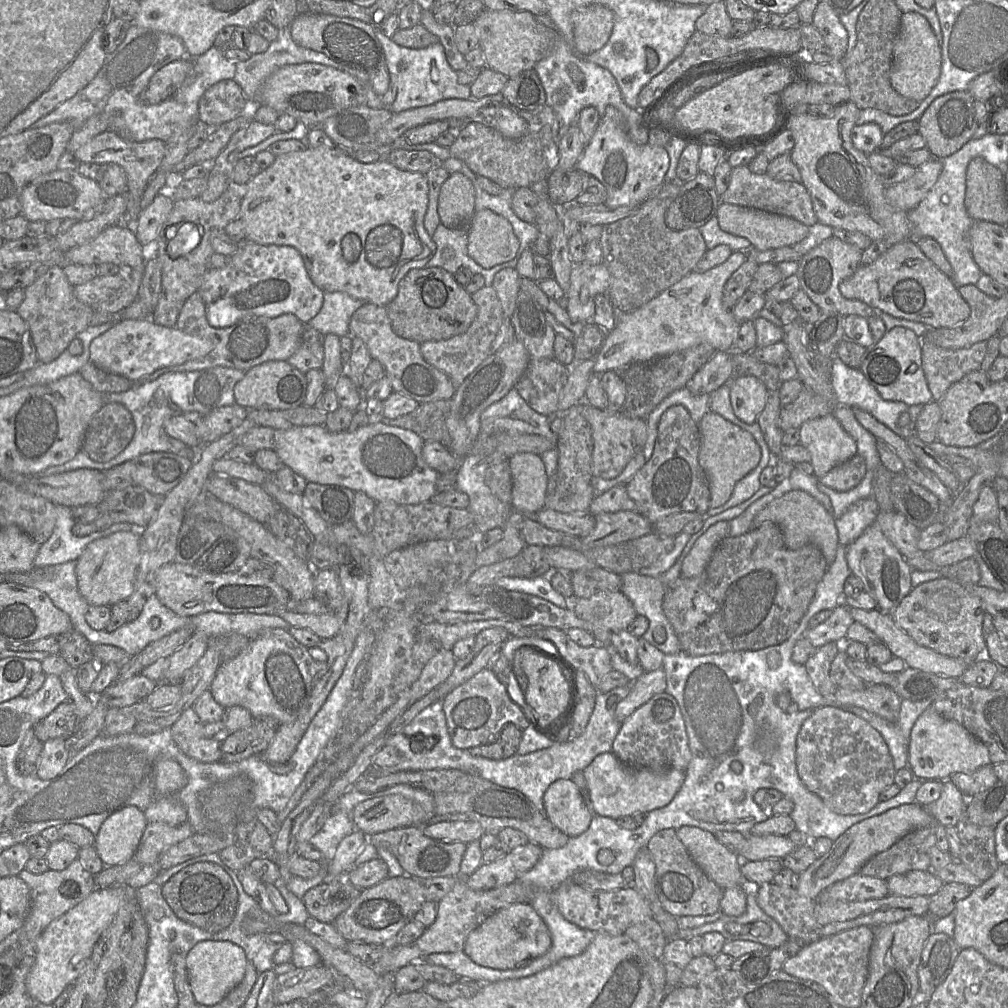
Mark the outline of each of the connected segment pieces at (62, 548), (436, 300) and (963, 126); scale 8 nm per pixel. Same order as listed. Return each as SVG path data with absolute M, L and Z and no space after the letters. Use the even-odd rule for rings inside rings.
M55 505L55 508L57 512L56 524L50 538L40 545L34 560L36 568L76 561L90 542L116 532L135 529L129 523L114 523L104 530L78 537L72 533L72 528L75 525L72 508L63 505Z
M440 267L413 268L401 279L396 297L386 306L394 332L419 344L464 333L477 315L477 305L453 274Z
M968 90L954 91L937 97L918 120L918 133L925 139L932 157L944 159L961 149L974 133L974 98Z

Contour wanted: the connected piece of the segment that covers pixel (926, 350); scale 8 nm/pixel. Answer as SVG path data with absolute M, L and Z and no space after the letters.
M922 339L922 369L933 400L939 401L954 383L980 369L986 350L987 342L948 349Z

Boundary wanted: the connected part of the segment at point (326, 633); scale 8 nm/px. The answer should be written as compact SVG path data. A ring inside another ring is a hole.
M288 609L277 616L284 619L290 627L308 629L321 639L334 637L340 629L340 622L334 613L299 614Z

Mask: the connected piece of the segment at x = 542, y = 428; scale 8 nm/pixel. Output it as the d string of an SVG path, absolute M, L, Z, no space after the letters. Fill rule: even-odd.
M515 387L482 412L480 432L537 434L552 441L556 445L554 450L558 451L558 434L551 430L549 417L532 409Z

